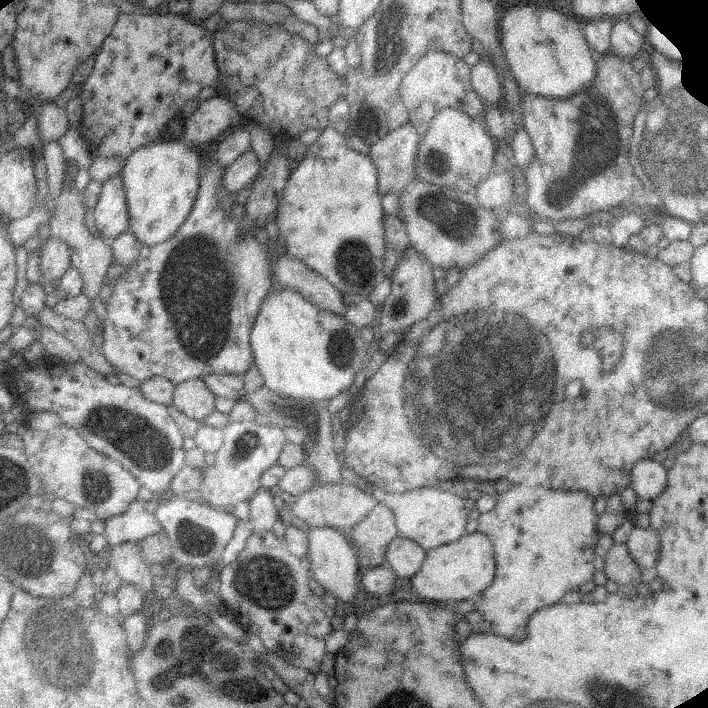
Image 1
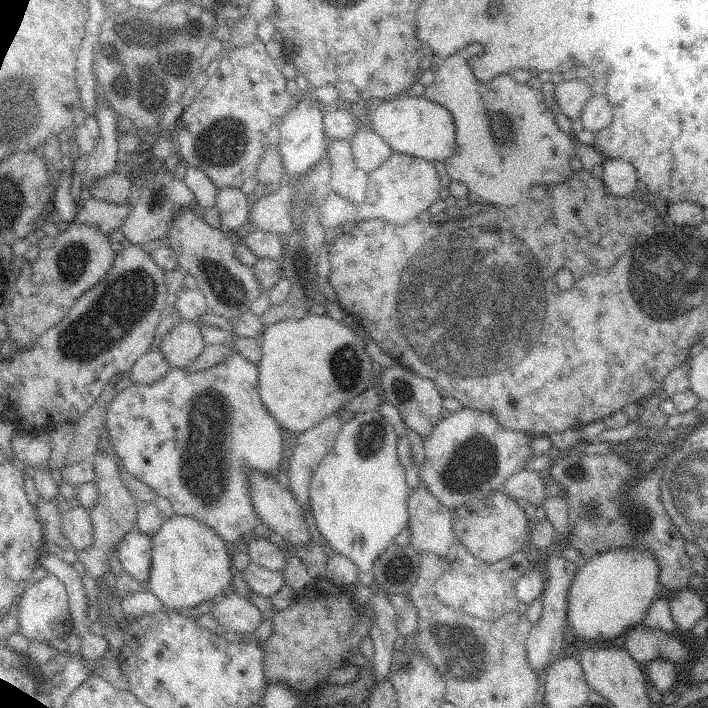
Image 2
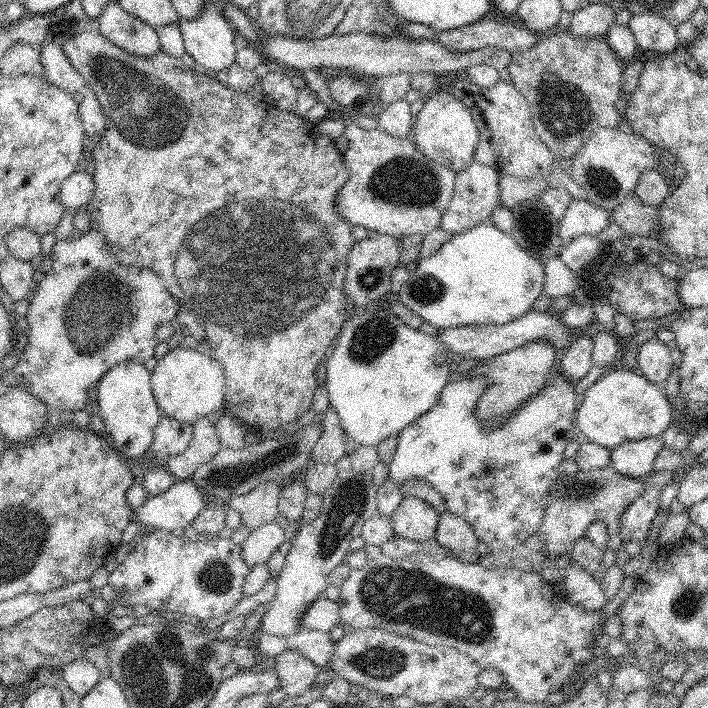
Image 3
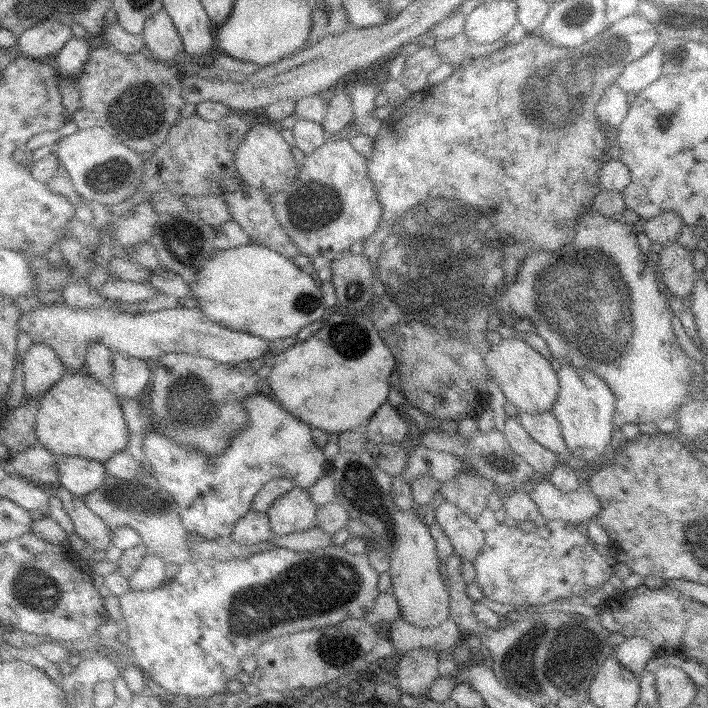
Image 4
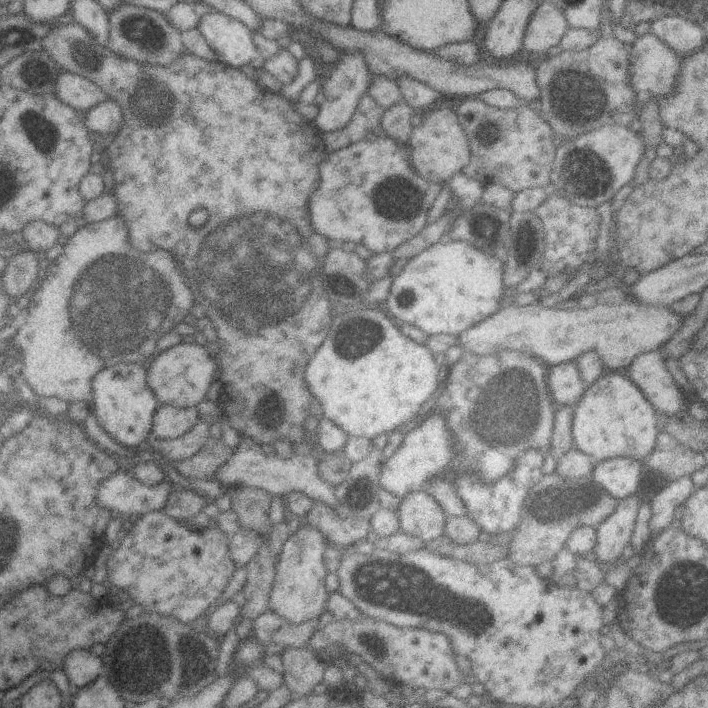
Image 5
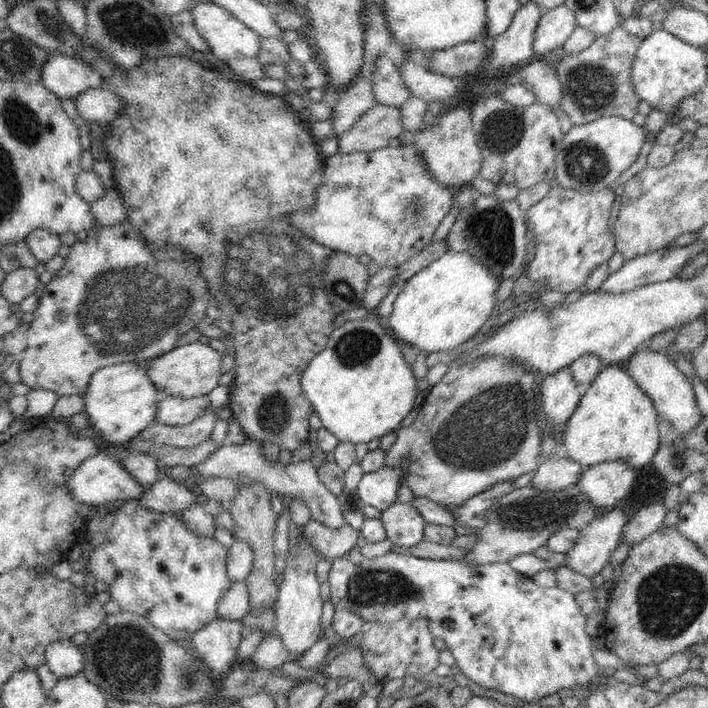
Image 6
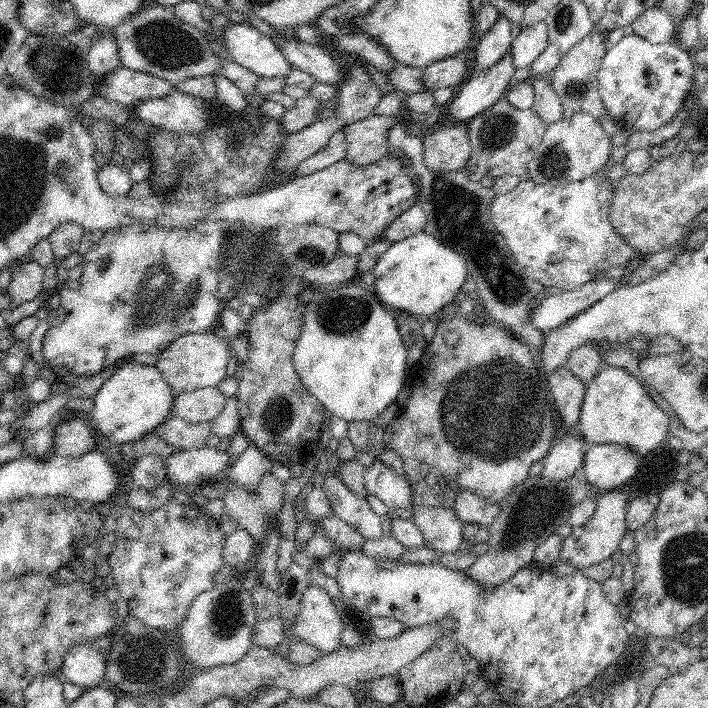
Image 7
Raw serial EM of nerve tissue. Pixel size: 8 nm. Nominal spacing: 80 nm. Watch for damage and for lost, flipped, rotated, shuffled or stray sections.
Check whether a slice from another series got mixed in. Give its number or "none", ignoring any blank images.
none

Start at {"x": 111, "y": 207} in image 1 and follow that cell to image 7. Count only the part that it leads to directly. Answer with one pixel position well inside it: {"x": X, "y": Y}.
{"x": 610, "y": 466}

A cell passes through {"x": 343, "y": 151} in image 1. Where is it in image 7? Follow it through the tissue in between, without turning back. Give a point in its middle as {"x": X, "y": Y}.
{"x": 413, "y": 273}

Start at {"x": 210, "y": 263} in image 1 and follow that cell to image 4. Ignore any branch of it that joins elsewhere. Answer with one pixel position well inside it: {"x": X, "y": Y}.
{"x": 210, "y": 495}

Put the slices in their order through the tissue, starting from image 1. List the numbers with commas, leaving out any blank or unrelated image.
1, 2, 3, 4, 5, 6, 7

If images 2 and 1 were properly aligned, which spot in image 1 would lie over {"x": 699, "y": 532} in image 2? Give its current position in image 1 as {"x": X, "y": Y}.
{"x": 658, "y": 115}

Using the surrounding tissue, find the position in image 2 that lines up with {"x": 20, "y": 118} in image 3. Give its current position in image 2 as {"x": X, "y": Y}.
{"x": 706, "y": 150}

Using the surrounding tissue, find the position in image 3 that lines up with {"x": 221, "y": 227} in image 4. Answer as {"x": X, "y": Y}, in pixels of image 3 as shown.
{"x": 500, "y": 210}

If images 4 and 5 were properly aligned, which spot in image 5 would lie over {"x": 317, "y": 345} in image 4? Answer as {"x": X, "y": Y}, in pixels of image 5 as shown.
{"x": 396, "y": 346}

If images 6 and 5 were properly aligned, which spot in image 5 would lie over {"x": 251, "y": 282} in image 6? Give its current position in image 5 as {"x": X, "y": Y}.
{"x": 239, "y": 274}

